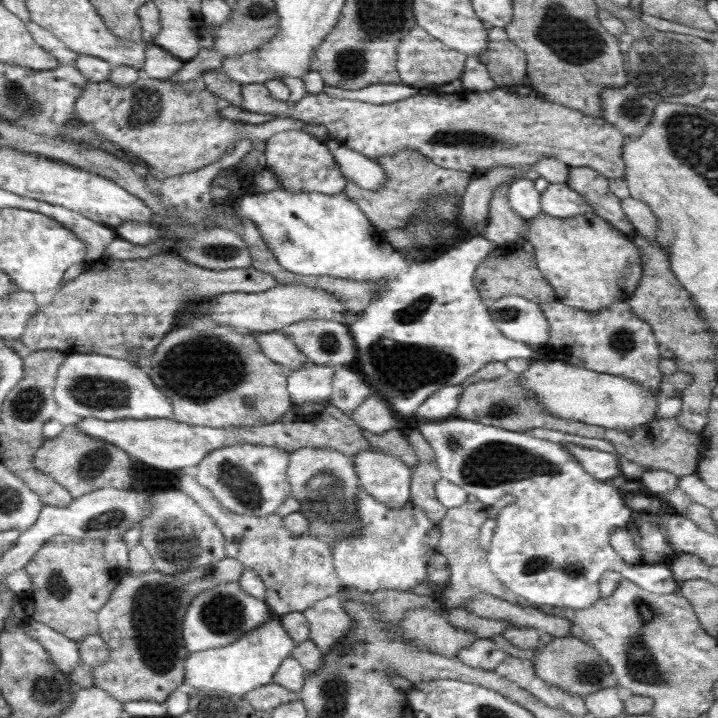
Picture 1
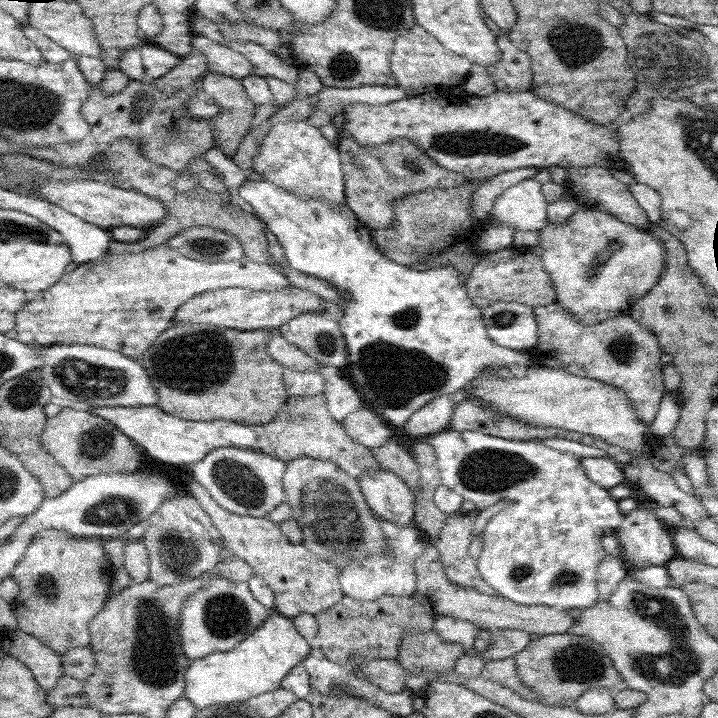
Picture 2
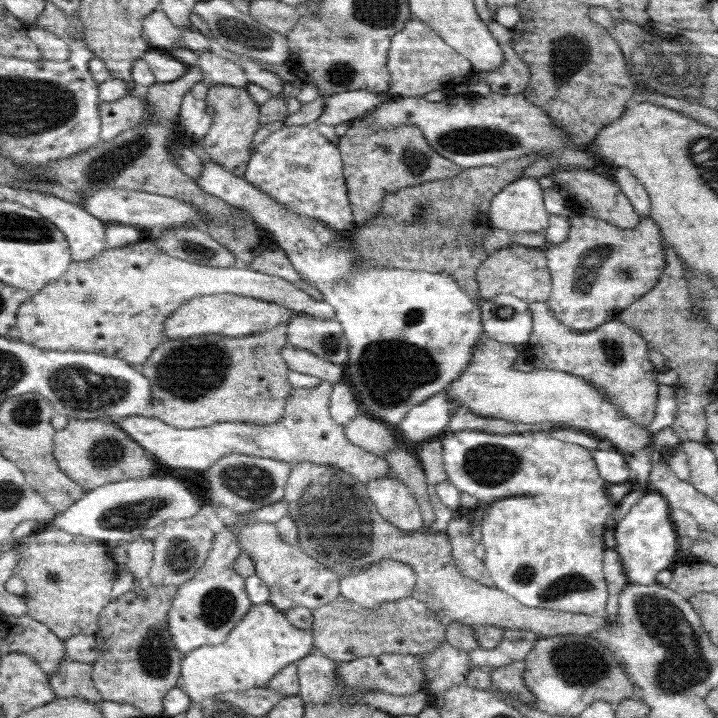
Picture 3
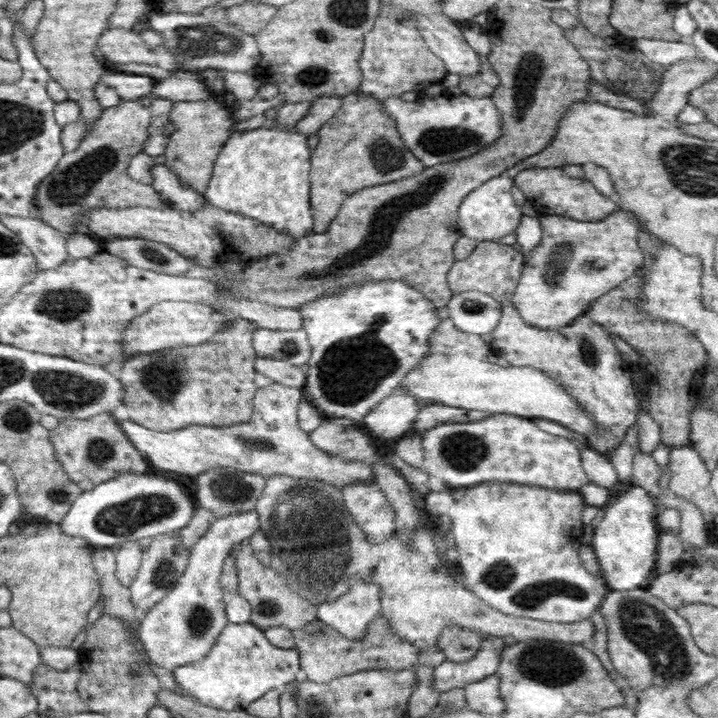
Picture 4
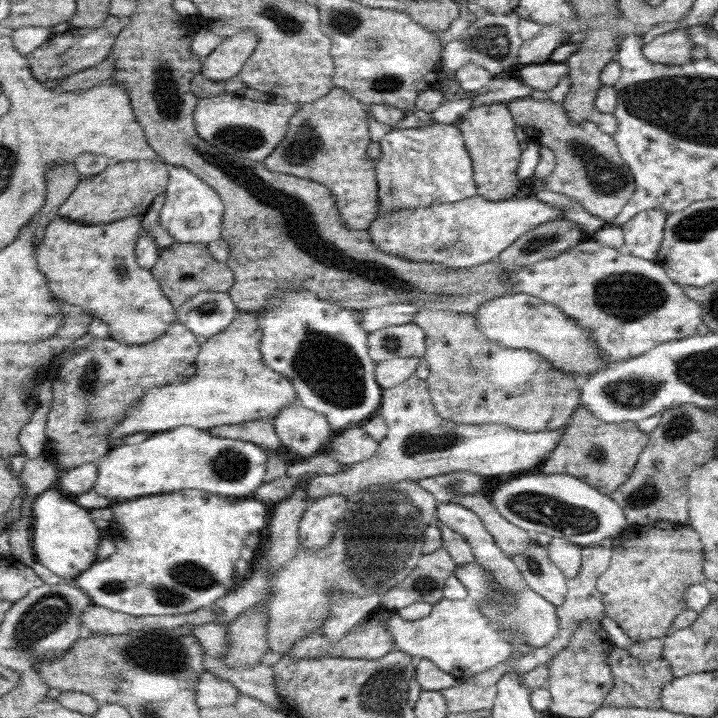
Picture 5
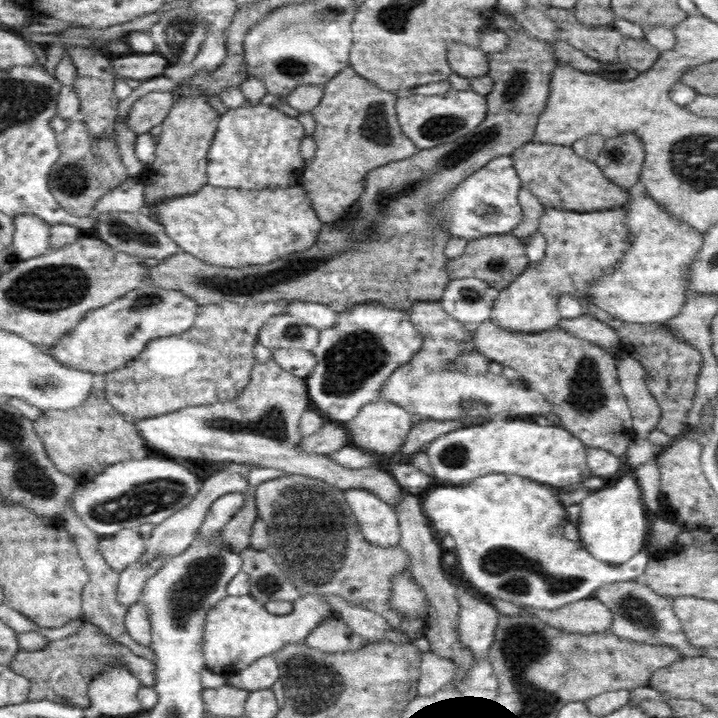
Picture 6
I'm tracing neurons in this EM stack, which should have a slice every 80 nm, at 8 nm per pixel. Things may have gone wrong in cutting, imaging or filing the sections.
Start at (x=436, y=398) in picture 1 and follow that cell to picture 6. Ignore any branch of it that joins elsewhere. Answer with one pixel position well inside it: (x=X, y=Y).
(x=381, y=426)

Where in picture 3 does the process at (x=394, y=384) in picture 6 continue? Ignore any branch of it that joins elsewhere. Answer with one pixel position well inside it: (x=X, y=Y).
(x=490, y=386)

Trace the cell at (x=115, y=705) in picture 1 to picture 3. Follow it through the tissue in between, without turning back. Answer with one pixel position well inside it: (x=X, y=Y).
(x=64, y=715)

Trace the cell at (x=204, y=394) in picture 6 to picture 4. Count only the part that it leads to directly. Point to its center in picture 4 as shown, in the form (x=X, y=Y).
(x=216, y=383)

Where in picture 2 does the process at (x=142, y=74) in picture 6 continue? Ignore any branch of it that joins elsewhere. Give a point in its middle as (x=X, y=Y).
(x=158, y=63)

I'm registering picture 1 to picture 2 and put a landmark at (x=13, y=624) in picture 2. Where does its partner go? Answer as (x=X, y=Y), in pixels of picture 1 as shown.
(x=22, y=613)

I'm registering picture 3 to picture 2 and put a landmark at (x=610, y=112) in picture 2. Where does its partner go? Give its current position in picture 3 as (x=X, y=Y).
(x=605, y=117)

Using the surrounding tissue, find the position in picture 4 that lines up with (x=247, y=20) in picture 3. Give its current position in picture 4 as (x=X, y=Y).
(x=216, y=27)

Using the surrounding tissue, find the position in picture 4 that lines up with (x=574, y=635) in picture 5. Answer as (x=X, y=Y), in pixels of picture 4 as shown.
(x=122, y=647)

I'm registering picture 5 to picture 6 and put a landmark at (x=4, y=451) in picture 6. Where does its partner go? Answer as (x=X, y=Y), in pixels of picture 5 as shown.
(x=674, y=460)

